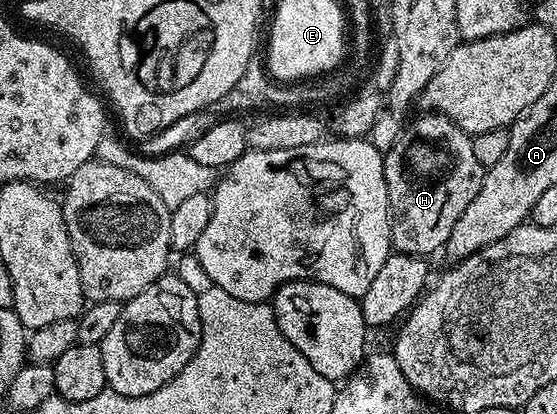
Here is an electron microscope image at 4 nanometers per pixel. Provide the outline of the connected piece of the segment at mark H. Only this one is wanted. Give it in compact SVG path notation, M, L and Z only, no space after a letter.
M419 114L415 121L408 123L400 132L398 138L393 142L393 146L387 151L383 157L383 169L385 170L385 186L387 187L387 206L391 209L391 246L396 253L404 256L418 256L420 258L430 257L430 252L435 252L446 245L449 234L453 234L453 226L457 226L457 218L461 218L461 214L465 214L465 206L469 206L469 202L473 202L473 198L477 198L477 194L481 190L481 182L485 175L485 170L481 166L481 162L477 162L477 158L473 155L473 142L471 136L465 133L455 125L452 120L440 116L438 114Z

